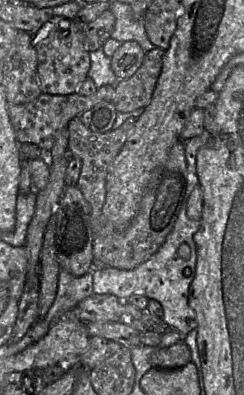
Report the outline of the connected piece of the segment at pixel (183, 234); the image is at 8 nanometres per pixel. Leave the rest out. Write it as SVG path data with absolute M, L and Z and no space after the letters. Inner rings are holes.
M205 129L201 135L184 141L188 185L175 225L158 251L133 270L105 267L93 271L93 292L95 294L112 294L122 301L128 301L130 296L136 294L144 295L149 300L154 299L162 305L163 319L167 325L183 335L187 335L198 327L195 312L189 306L189 288L196 274L197 263L197 247L193 236L200 228L201 219L191 220L188 218L187 199L192 190L199 185L196 170L197 153L210 139L211 134ZM184 243L188 244L191 249L188 259L179 255L179 248Z

